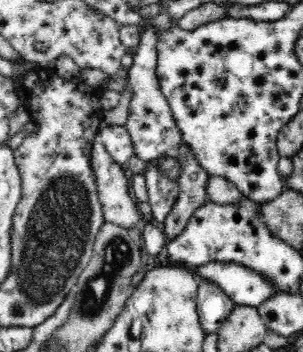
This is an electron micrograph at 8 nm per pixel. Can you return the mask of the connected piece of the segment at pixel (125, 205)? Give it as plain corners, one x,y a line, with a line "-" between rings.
99,137
92,143
91,163
105,221
125,230
133,229
139,223
140,214
129,193
129,179

